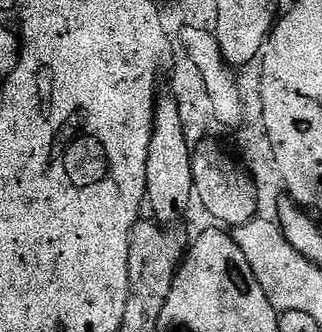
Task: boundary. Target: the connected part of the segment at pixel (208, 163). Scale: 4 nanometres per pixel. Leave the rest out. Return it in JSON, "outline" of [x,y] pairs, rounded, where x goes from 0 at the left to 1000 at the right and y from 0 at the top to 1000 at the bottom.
{"outline":[[[640,419],[596,455],[596,545],[612,608],[655,648],[668,675],[736,690],[804,657],[801,569],[789,536],[742,482],[727,482],[665,419]]]}

